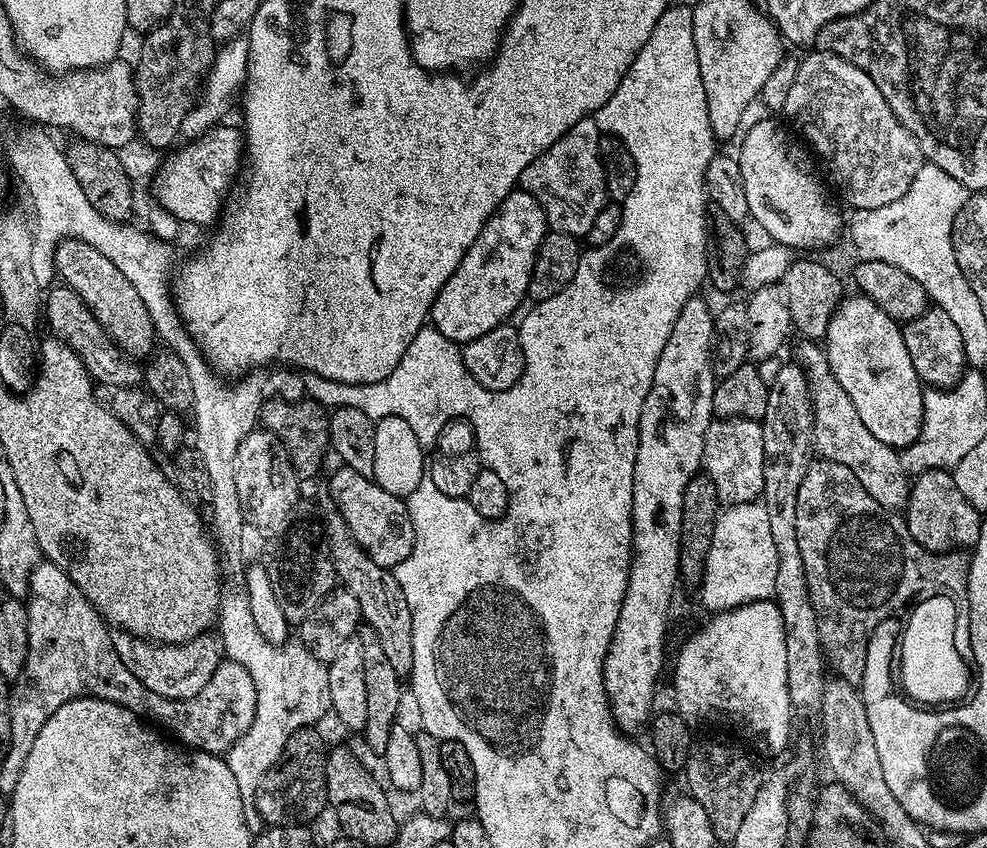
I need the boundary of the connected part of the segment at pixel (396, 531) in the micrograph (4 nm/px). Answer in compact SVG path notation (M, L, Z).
M339 466L328 480L328 492L332 495L335 511L346 522L350 534L366 554L378 566L394 570L410 554L414 546L412 519L407 503L401 497L390 494L378 486L371 475L359 472L356 466Z

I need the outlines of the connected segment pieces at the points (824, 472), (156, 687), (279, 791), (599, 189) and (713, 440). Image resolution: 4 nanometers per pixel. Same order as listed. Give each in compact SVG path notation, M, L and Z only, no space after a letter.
M816 458L811 461L809 468L806 470L806 476L798 489L797 520L798 545L802 552L802 563L805 566L806 585L809 586L810 602L814 608L814 614L817 615L818 634L820 635L823 653L827 663L830 665L831 671L833 668L834 671L832 672L846 683L858 686L864 681L868 643L877 626L882 622L886 622L886 618L896 615L897 612L904 611L909 604L920 597L933 596L934 594L951 594L960 603L962 612L966 613L968 611L968 577L964 571L966 566L965 557L960 557L963 555L956 552L949 554L927 552L922 546L918 546L918 542L914 542L914 538L910 534L907 519L903 515L893 514L878 502L874 502L874 498L870 498L870 494L866 494L866 490L862 490L862 482L858 482L858 478L854 478L854 474L846 466L823 458Z
M116 630L112 632L112 645L118 658L122 658L122 666L142 682L144 689L167 700L194 698L194 694L210 682L214 670L218 670L222 662L222 645L212 634L199 636L185 644L157 644Z
M311 727L290 734L290 742L286 742L278 762L266 770L266 778L262 778L256 795L258 814L262 814L265 825L307 825L308 820L326 812L326 747L324 748L324 740L316 731L315 727Z
M595 119L580 120L554 146L550 146L526 170L522 170L519 187L536 199L553 232L565 232L577 238L587 237L594 218L609 203L608 178L604 160L600 157L602 133Z
M713 419L706 430L703 471L714 482L721 501L750 504L764 494L764 451L762 450L761 421Z

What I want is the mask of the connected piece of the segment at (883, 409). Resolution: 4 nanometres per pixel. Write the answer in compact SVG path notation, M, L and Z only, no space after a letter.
M859 294L851 296L841 300L840 305L836 307L822 341L828 353L830 370L842 386L842 390L850 394L850 402L854 402L854 410L858 410L858 418L862 418L866 430L870 430L870 434L874 434L878 442L903 450L911 446L922 430L925 385L920 383L914 370L914 362L910 362L901 325L890 319L886 310L878 310L878 306L870 302L870 298Z

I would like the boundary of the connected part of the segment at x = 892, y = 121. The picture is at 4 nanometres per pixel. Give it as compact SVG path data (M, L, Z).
M830 51L809 52L812 53L799 61L794 86L782 111L788 115L787 123L822 161L831 187L844 195L849 209L874 210L898 202L910 190L914 174L926 163L918 142L898 122L886 98L882 98L882 90L870 82L870 74Z

